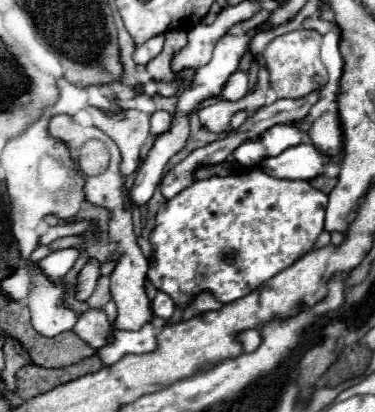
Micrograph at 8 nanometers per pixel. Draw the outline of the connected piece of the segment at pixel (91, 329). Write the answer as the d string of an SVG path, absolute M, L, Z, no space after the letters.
M86 310L82 314L78 314L74 332L88 342L92 348L100 350L102 346L106 346L106 338L110 332L110 322L104 314L104 310Z

